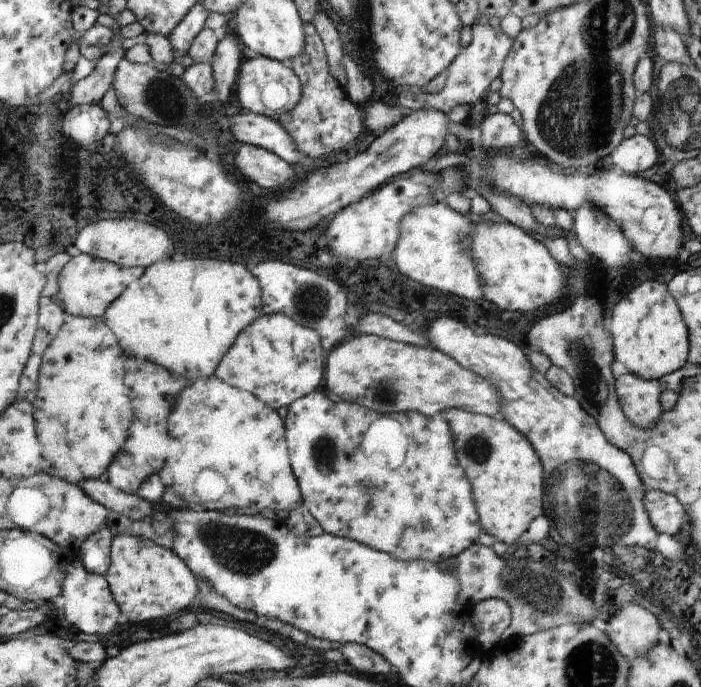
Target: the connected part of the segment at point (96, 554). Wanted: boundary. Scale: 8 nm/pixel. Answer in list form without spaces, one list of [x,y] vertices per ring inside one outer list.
[[[105,524],[83,544],[76,554],[90,572],[106,577],[106,571],[111,563],[110,551],[113,537]]]

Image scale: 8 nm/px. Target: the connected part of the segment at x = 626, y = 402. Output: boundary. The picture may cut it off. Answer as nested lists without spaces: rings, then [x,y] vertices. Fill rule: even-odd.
[[[633,373],[616,381],[616,392],[623,412],[640,428],[651,429],[663,414],[660,397],[662,388],[657,380],[644,380]]]

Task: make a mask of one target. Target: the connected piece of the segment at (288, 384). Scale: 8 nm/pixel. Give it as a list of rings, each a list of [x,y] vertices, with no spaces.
[[[287,314],[259,316],[242,332],[216,367],[215,375],[229,385],[244,388],[272,408],[290,406],[300,397],[316,391],[324,376],[322,338],[314,329],[292,320]]]

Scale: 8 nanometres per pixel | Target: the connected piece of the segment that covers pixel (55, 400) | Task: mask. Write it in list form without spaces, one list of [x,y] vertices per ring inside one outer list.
[[[70,317],[58,340],[43,358],[35,406],[40,440],[44,443],[44,470],[75,485],[86,479],[102,479],[116,452],[124,450],[135,414],[126,384],[120,336],[100,317]]]

